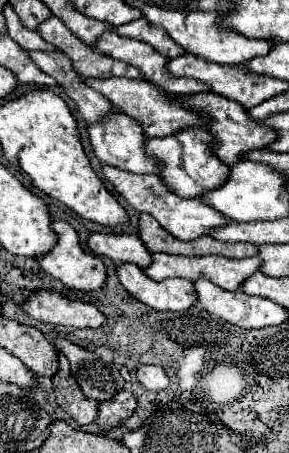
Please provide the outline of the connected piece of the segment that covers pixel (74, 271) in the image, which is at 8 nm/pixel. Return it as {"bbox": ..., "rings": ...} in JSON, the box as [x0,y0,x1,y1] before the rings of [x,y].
{"bbox":[39,220,107,290],"rings":[[[57,220],[57,222],[53,222],[53,230],[57,232],[59,242],[55,244],[55,248],[49,254],[39,258],[41,268],[73,290],[99,290],[107,280],[107,268],[101,262],[101,258],[83,250],[83,246],[79,242],[79,234],[71,224]]]}

